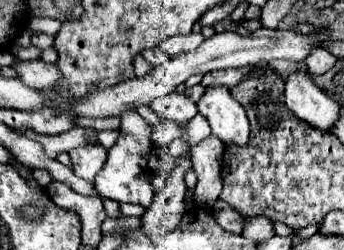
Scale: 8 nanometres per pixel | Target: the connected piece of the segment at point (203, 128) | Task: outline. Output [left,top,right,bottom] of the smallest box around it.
[185,114,211,146]

